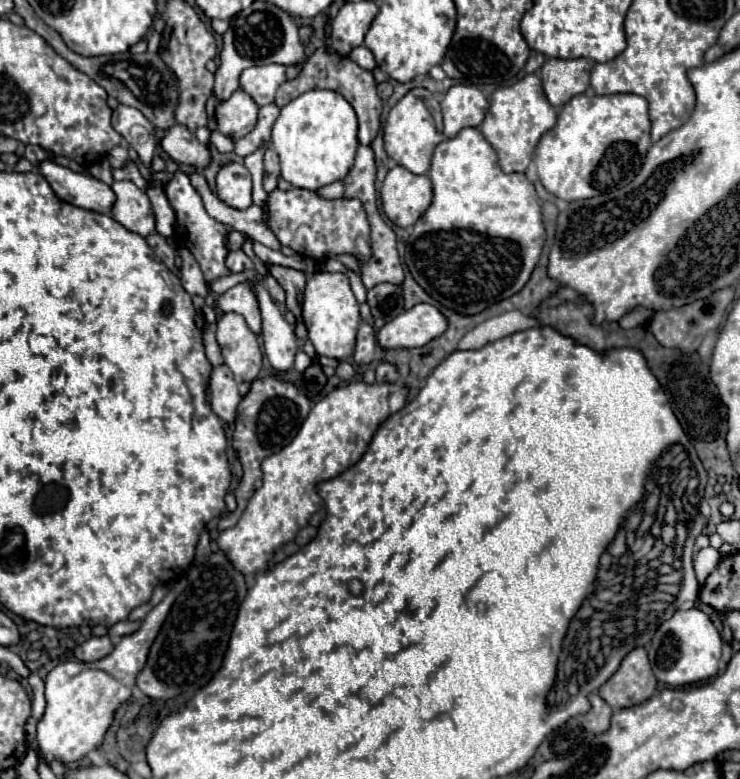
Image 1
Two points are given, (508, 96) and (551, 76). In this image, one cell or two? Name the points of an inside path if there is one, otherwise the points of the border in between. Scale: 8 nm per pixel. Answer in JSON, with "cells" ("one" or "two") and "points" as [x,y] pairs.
{"cells":"two","points":[[538,72],[539,78],[541,78],[542,87],[544,88],[545,96],[548,98],[549,104],[552,104],[555,108],[558,109]]}

